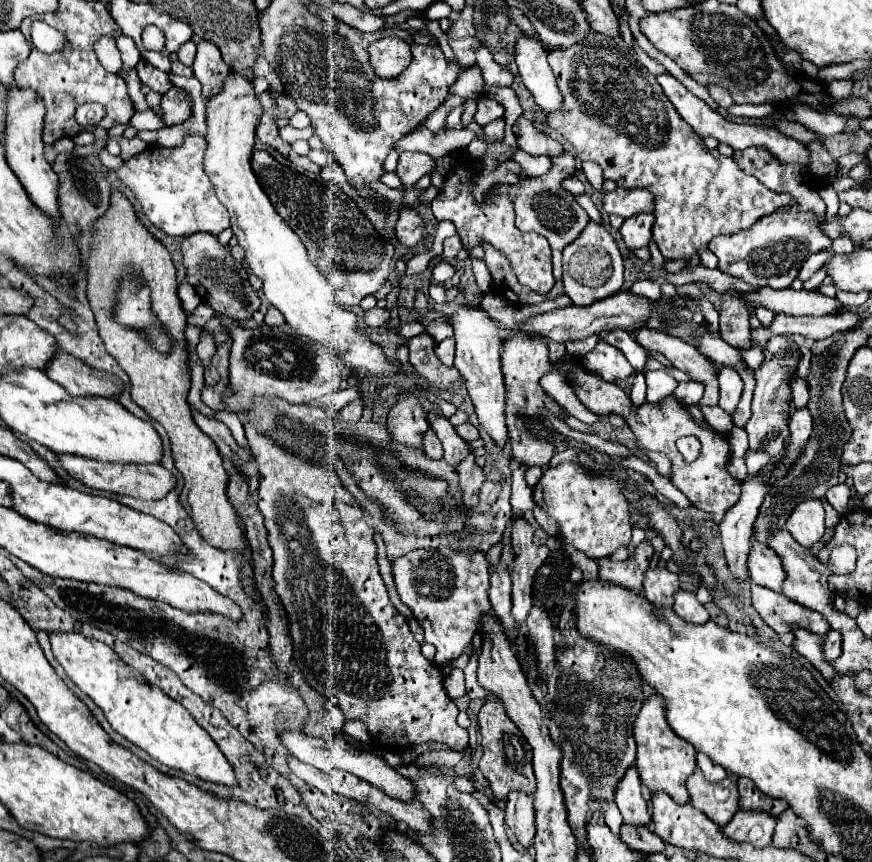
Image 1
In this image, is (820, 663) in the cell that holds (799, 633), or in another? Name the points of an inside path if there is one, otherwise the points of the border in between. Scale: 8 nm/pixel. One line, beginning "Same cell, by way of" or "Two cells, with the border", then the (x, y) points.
Same cell, by way of (811, 648)

